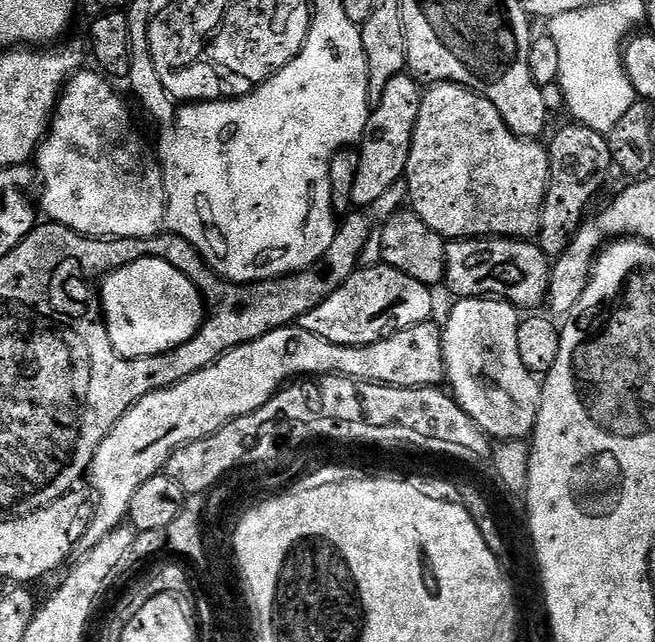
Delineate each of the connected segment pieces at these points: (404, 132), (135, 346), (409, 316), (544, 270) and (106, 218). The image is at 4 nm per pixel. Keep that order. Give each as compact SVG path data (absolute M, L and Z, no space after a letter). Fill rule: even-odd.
M401 74L386 82L386 90L382 90L382 102L375 104L369 111L366 130L358 145L360 157L356 160L356 177L352 180L352 200L357 209L368 210L394 182L404 178L414 126L418 122L421 95L422 88L416 77Z
M139 259L108 273L100 286L100 301L111 345L121 357L133 360L169 352L189 341L206 311L194 284L162 259Z
M383 262L373 268L359 267L350 278L346 278L346 282L342 282L338 290L334 290L334 294L314 306L314 310L307 312L298 324L299 327L310 330L310 334L318 334L318 338L326 338L326 342L334 342L338 346L370 346L374 342L390 338L396 332L429 323L433 319L432 292L433 289L418 282L418 278L410 278L410 274L402 274L402 270L391 268Z
M473 238L471 240L453 240L448 244L446 250L446 270L444 271L443 283L448 284L448 288L453 292L456 298L461 300L474 299L476 297L495 297L497 300L504 300L508 304L512 304L513 307L519 310L525 310L525 308L532 308L528 310L536 310L536 308L545 303L548 294L548 274L550 271L549 257L545 256L542 249L540 249L539 243L529 242L524 238Z
M80 70L67 80L64 91L60 93L60 100L56 104L56 110L52 114L52 123L48 126L48 131L39 147L34 153L34 167L38 173L38 208L44 212L49 221L53 224L61 224L67 228L72 228L83 236L95 236L97 238L150 238L161 235L164 228L164 215L166 214L166 190L164 189L164 169L161 168L159 159L148 149L146 141L140 137L140 132L136 129L136 124L132 121L132 112L124 105L124 100L116 96L113 81L99 71Z

